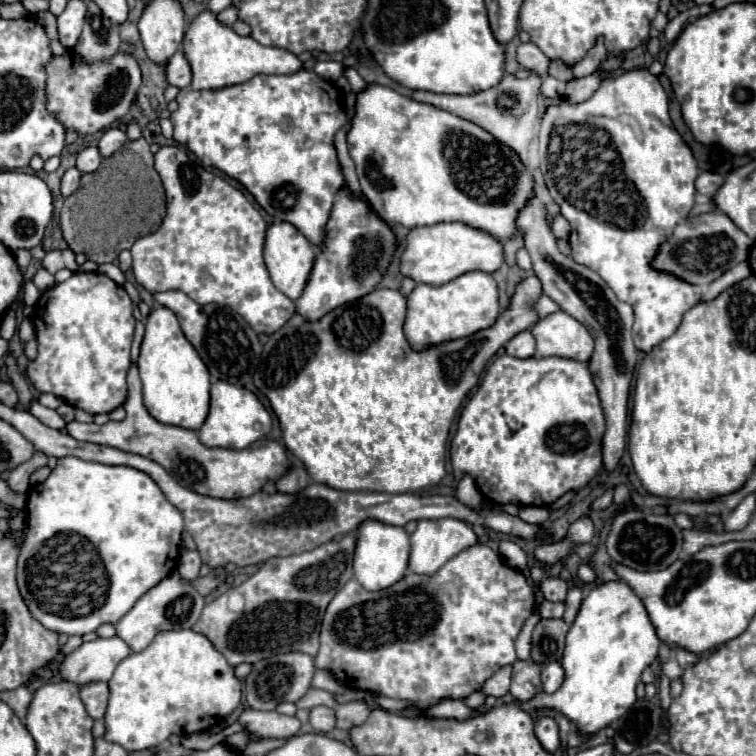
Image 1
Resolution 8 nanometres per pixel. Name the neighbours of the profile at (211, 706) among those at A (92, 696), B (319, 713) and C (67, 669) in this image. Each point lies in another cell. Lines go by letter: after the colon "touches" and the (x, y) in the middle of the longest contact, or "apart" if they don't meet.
A: touches (107, 700)
B: apart
C: touches (117, 665)

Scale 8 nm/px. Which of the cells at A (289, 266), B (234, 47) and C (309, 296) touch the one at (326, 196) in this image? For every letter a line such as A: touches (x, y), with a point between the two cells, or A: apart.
A: touches (298, 230)
B: touches (245, 81)
C: touches (329, 218)

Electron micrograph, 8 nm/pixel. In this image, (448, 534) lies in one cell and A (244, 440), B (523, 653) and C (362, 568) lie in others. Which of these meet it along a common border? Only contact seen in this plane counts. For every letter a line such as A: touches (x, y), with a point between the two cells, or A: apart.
A: apart
B: apart
C: touches (409, 551)

